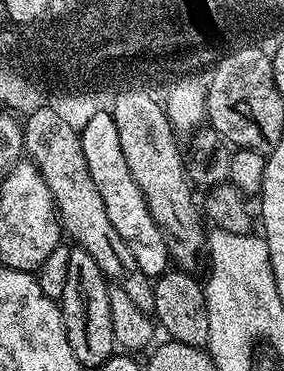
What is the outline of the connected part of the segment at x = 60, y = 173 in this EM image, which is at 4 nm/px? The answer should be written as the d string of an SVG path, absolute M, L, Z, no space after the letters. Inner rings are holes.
M45 104L39 110L34 118L28 118L30 128L23 132L25 153L40 176L44 176L48 192L52 192L65 237L71 238L69 241L77 249L86 250L88 256L100 264L100 272L104 272L113 285L128 292L128 297L135 302L136 308L140 308L140 312L153 315L154 282L141 270L140 264L136 264L128 244L120 240L120 232L116 232L112 220L108 220L108 212L104 212L104 200L100 200L100 192L92 181L92 172L88 172L88 160L84 160L81 133L70 133L70 127L50 110L49 105Z

